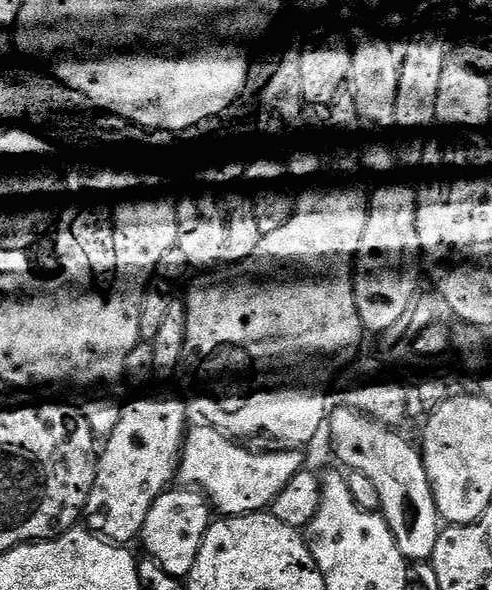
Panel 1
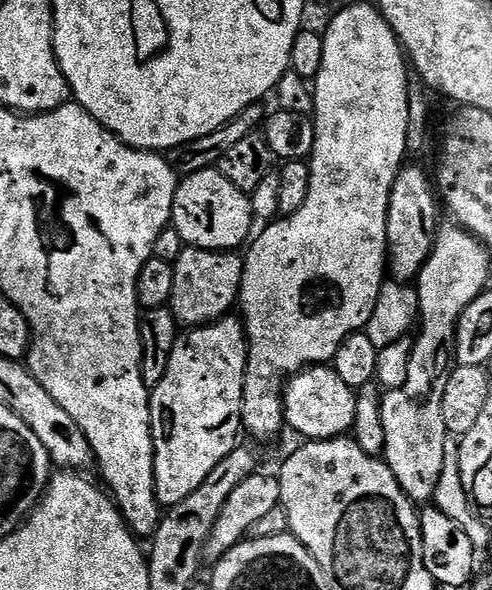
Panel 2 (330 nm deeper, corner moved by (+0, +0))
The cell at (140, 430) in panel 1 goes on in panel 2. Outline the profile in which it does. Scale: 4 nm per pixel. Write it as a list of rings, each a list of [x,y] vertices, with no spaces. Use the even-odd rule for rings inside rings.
[[[236,314],[177,335],[166,374],[162,374],[162,382],[151,389],[148,401],[152,411],[156,501],[165,509],[182,502],[182,498],[190,498],[190,494],[206,482],[210,470],[238,446],[236,435],[242,432],[244,418],[244,371],[248,368],[249,343],[249,337],[244,334],[244,321]]]

